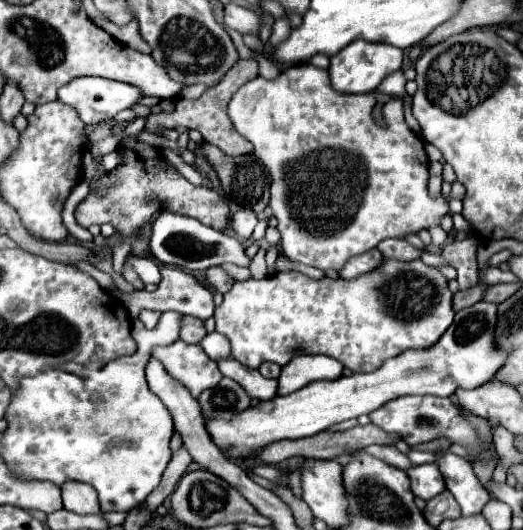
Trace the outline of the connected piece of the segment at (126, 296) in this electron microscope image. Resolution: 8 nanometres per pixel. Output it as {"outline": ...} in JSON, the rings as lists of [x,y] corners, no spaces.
{"outline":[[[156,261],[156,265],[158,265],[162,276],[160,285],[158,285],[156,291],[149,293],[143,289],[137,290],[134,293],[122,293],[122,291],[116,293],[118,299],[122,301],[122,305],[132,315],[132,319],[136,319],[142,309],[154,309],[154,311],[160,311],[160,313],[164,313],[164,311],[178,311],[182,315],[198,317],[202,321],[206,321],[208,317],[212,317],[212,313],[214,313],[214,301],[212,301],[212,293],[204,285],[200,285],[190,273],[186,273],[182,269],[166,266],[161,261]]]}

